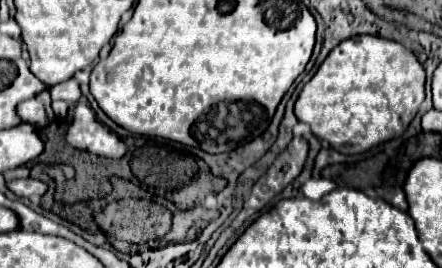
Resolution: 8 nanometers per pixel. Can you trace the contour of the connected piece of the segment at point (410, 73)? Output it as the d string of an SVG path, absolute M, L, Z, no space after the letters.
M359 34L343 40L335 46L325 62L319 66L315 76L303 86L297 102L295 116L297 120L311 126L313 134L327 140L331 148L341 154L361 154L371 150L377 144L387 142L395 134L401 134L407 126L405 114L411 118L425 100L425 70L421 62L407 50L403 44L385 40L371 34Z

